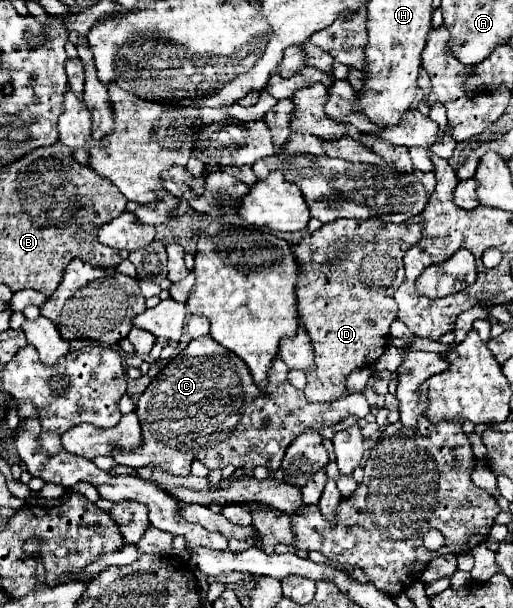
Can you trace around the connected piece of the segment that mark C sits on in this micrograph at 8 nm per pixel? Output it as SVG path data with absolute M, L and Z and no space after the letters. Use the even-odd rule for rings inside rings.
M210 336L194 338L160 370L136 404L144 446L134 452L114 450L112 458L116 464L132 468L158 466L174 476L188 476L194 460L200 460L210 470L222 470L226 466L254 470L256 466L266 466L275 471L281 466L290 442L304 428L319 431L334 426L348 414L356 418L370 414L370 404L364 394L342 396L334 404L312 404L304 398L302 390L296 390L286 380L286 374L286 364L276 358L268 386L258 388L238 356L230 354ZM246 442L258 444L246 450Z

